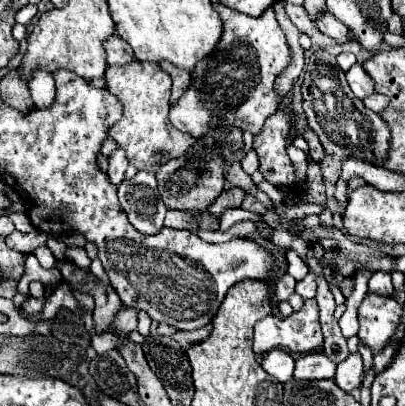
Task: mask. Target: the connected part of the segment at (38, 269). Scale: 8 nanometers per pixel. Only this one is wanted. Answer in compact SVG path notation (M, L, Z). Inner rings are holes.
M30 253L26 256L24 275L17 284L18 292L24 296L30 297L29 284L32 281L39 281L45 285L52 285L55 282L61 282L62 275L57 268L56 272L50 272L42 268L35 255Z

